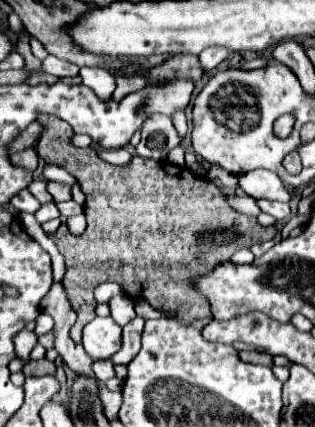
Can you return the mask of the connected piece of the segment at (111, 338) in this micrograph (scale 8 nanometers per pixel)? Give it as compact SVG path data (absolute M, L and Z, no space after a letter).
M95 317L83 329L83 349L93 361L111 359L121 349L121 327L111 317Z

